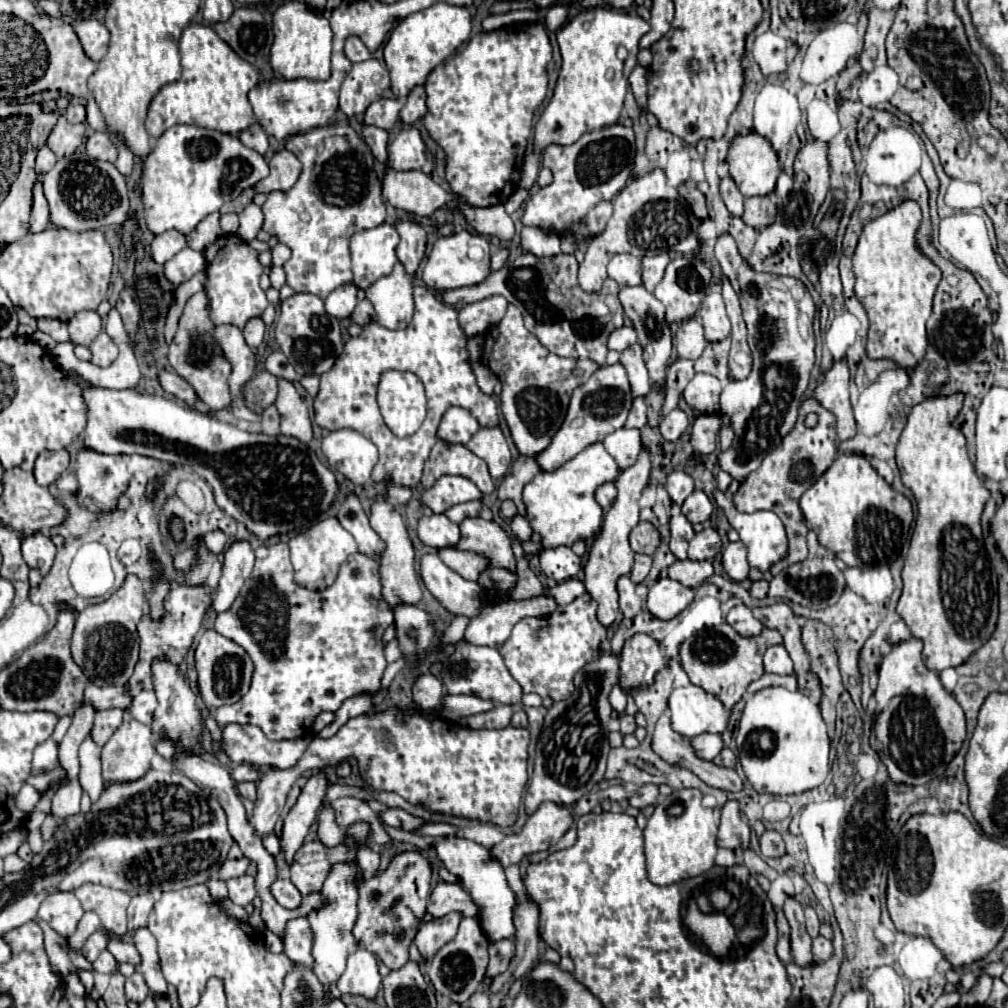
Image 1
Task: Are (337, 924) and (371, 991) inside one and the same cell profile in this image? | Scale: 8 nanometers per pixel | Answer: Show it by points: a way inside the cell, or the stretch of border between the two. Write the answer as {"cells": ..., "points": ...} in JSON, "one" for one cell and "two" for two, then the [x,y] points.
{"cells":"two","points":[[335,987],[336,982],[345,970],[349,953],[355,952],[358,944]]}

